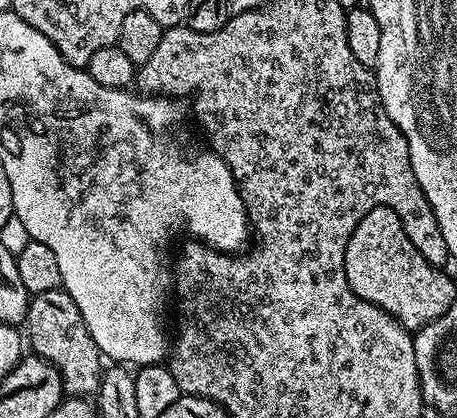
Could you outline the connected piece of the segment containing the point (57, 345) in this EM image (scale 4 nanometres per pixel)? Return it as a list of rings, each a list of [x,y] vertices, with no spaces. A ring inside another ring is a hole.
[[[59,287],[31,296],[30,306],[26,308],[24,333],[35,354],[55,365],[62,376],[62,388],[71,397],[85,398],[97,394],[98,384],[102,381],[104,361],[98,352],[92,335],[80,315],[80,307]]]

